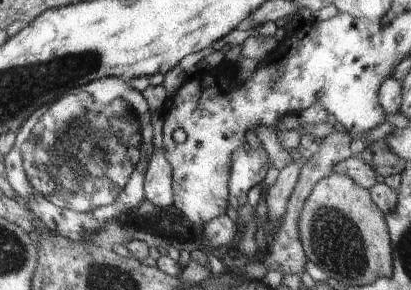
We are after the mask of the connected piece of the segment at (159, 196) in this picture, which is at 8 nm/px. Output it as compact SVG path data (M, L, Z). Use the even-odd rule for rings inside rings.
M161 146L153 150L145 170L145 198L159 208L173 204L173 168L167 162L167 152Z

